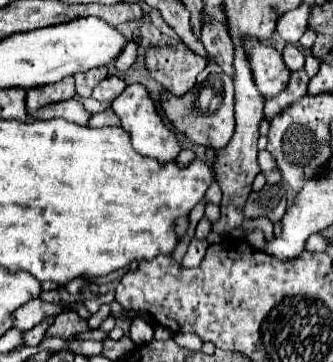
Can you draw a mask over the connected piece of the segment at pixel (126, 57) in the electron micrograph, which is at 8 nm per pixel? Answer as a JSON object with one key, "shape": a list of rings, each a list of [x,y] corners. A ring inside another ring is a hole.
{"shape":[[[131,40],[125,46],[125,52],[121,52],[121,56],[117,58],[117,62],[114,62],[115,68],[120,71],[126,71],[133,64],[133,60],[135,60],[135,50],[137,50],[137,42]]]}

